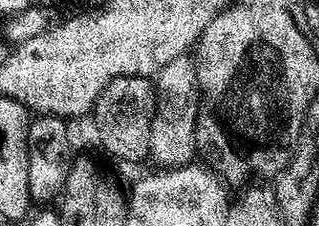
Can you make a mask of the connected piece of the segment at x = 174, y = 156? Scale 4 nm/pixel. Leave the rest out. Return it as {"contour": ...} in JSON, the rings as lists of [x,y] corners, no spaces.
{"contour":[[[188,55],[175,58],[175,62],[167,62],[167,66],[163,66],[163,70],[158,72],[155,77],[155,87],[157,89],[157,109],[155,110],[155,118],[151,122],[151,150],[149,151],[152,163],[157,163],[156,167],[161,170],[170,170],[173,168],[183,168],[194,163],[193,155],[198,155],[197,147],[197,105],[199,103],[199,89],[197,86],[197,69],[194,61]]]}

